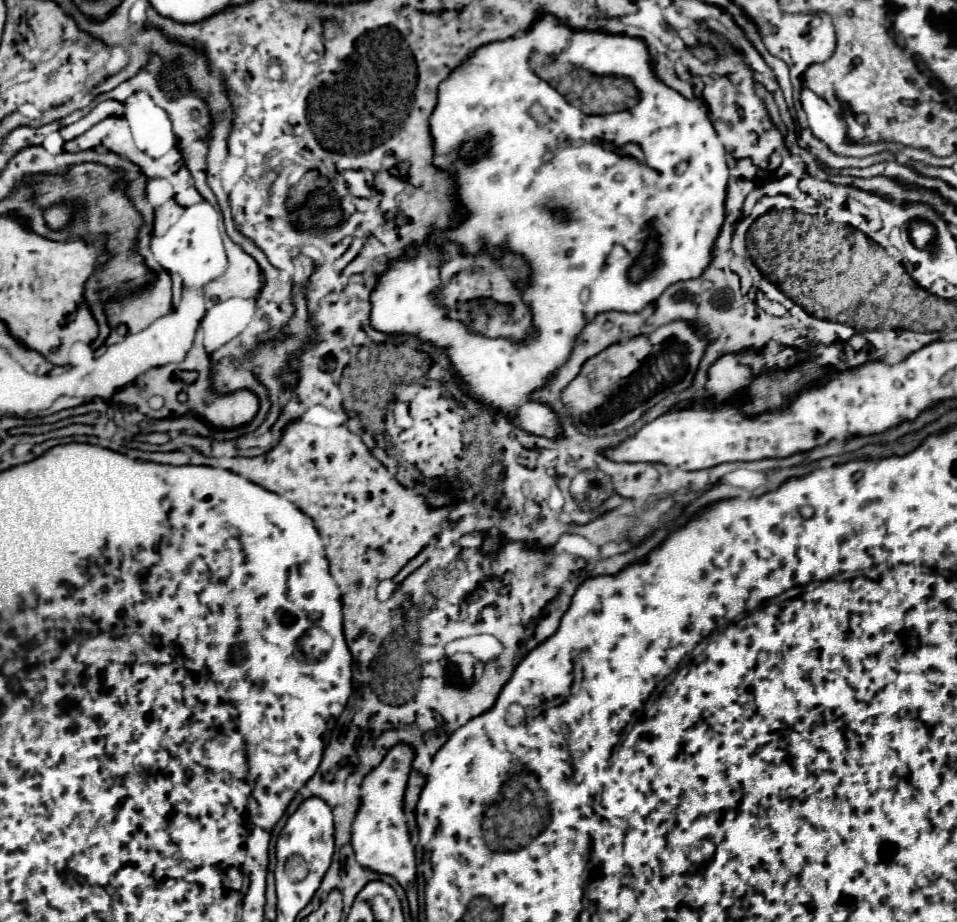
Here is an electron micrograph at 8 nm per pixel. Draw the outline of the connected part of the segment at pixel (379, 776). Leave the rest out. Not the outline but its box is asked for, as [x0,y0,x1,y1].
[352,744,416,890]

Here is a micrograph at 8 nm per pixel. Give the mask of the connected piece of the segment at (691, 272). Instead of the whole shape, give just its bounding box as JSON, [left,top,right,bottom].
[370,16,728,436]

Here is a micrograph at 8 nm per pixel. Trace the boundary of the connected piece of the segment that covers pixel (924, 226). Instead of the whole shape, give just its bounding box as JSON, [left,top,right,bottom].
[910,220,934,248]

